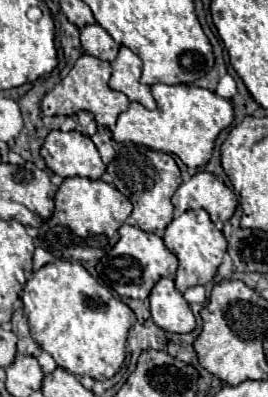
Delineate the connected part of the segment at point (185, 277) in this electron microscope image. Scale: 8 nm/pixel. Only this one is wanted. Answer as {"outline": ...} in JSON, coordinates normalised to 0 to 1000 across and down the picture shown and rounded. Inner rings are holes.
{"outline":[[[694,529],[687,539],[657,544],[612,584],[612,615],[642,640],[657,640],[672,660],[664,690],[649,700],[657,725],[672,736],[694,736],[701,725],[739,720],[739,715],[776,715],[799,700],[828,660],[828,645],[843,640],[843,625],[851,625],[836,589],[799,569],[769,529]]]}

